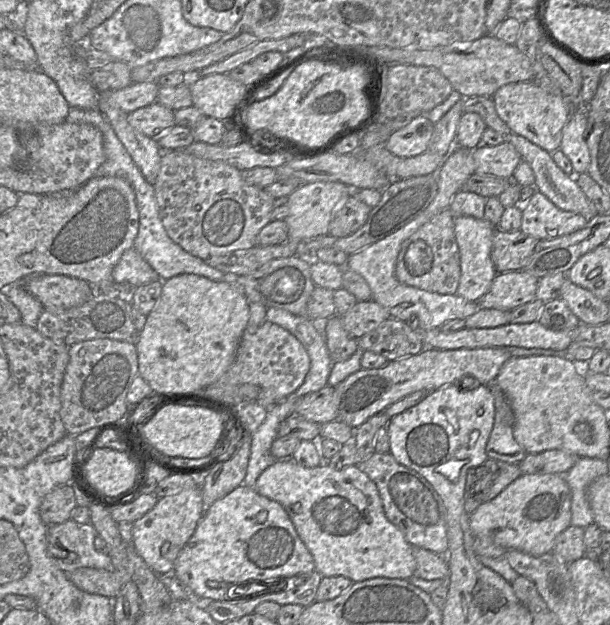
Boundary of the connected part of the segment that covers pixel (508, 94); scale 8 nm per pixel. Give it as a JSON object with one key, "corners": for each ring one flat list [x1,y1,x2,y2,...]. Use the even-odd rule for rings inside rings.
{"corners":[[527,81,500,87,492,96,492,100,500,119,514,133,550,153,560,148,562,131,570,118,570,104,564,100,564,96,550,94]]}

